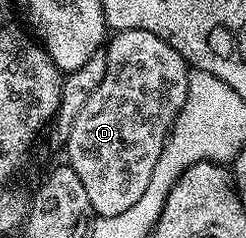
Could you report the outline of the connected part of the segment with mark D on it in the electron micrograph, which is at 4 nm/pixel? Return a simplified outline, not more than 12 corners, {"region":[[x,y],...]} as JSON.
{"region":[[114,32],[63,150],[98,217],[142,197],[191,72]]}

